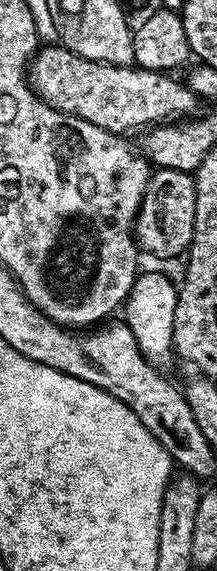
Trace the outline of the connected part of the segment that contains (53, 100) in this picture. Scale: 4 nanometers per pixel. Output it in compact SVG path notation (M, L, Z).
M59 44L43 45L28 69L30 87L54 109L80 117L115 134L126 134L126 131L134 128L148 128L195 115L196 108L200 105L198 95L189 89L187 83L178 82L172 77L174 76L163 71L146 70L137 66L116 67L108 63L92 62L90 59L80 58L78 54Z

